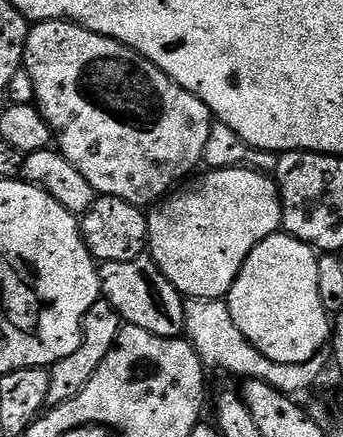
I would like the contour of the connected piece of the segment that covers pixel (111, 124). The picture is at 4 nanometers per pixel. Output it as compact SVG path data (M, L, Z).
M63 19L37 21L29 29L23 67L24 70L31 73L31 81L35 81L35 93L37 94L35 106L44 119L48 121L49 127L54 133L55 143L59 148L60 154L65 156L65 160L71 166L76 167L77 172L84 179L91 181L91 185L97 190L98 196L110 195L145 209L166 198L178 184L188 180L198 170L198 168L196 169L197 166L202 166L205 150L207 149L207 141L211 137L211 129L215 122L213 112L210 111L208 105L198 95L193 95L187 89L180 87L171 76L162 73L149 59L143 58L138 51L132 51L131 48L126 47L118 39L108 39L106 35L97 35L94 31L88 31L86 27L72 21Z

